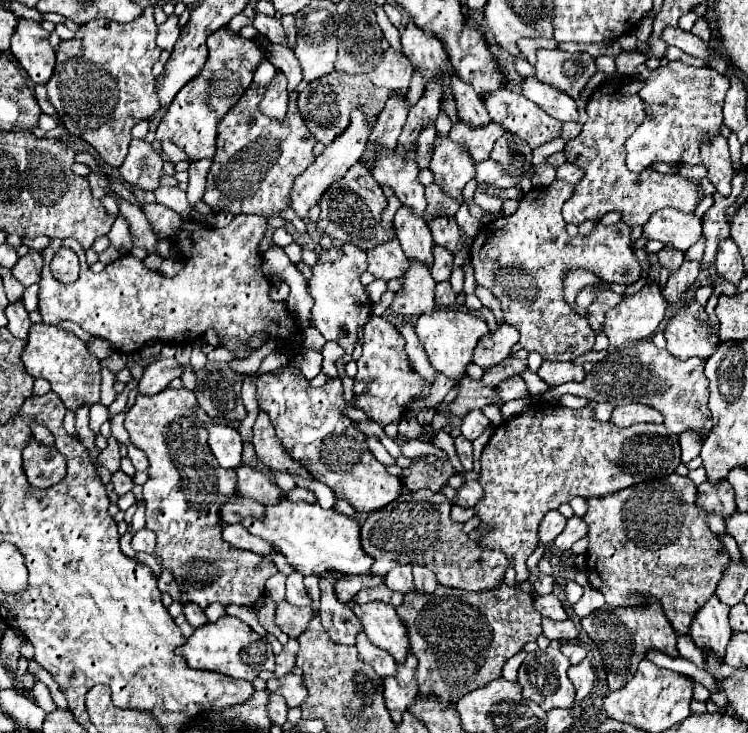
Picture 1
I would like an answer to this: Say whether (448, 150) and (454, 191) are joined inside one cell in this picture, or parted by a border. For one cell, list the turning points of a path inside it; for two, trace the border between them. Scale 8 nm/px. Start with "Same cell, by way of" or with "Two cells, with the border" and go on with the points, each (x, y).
Same cell, by way of (461, 179), (452, 190)

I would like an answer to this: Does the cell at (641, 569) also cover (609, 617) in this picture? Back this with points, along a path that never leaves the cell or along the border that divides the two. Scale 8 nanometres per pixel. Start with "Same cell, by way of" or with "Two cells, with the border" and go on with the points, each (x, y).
Two cells, with the border (607, 605), (613, 607), (633, 606), (641, 604), (642, 597), (655, 598), (661, 603), (666, 618), (671, 622), (678, 636)

